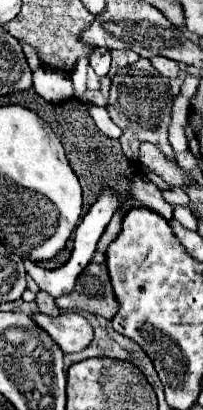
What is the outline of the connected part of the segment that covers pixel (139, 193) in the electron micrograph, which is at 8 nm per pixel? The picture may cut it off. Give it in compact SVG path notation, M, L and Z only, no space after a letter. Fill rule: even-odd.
M142 178L142 180L134 180L134 184L132 184L132 188L130 188L130 194L132 194L132 198L136 198L136 202L146 204L146 206L150 206L154 212L162 214L166 220L172 220L174 206L168 204L168 202L162 198L160 190L158 190L152 182L148 182L148 180L144 180L144 178Z

